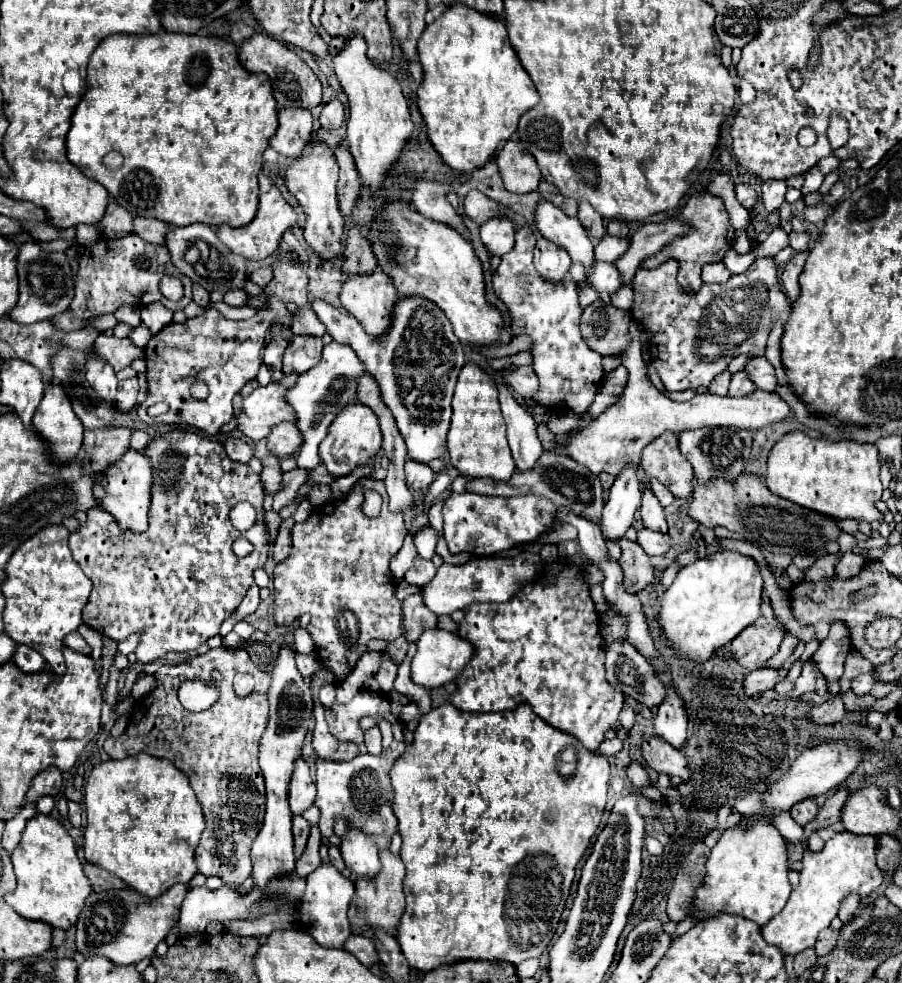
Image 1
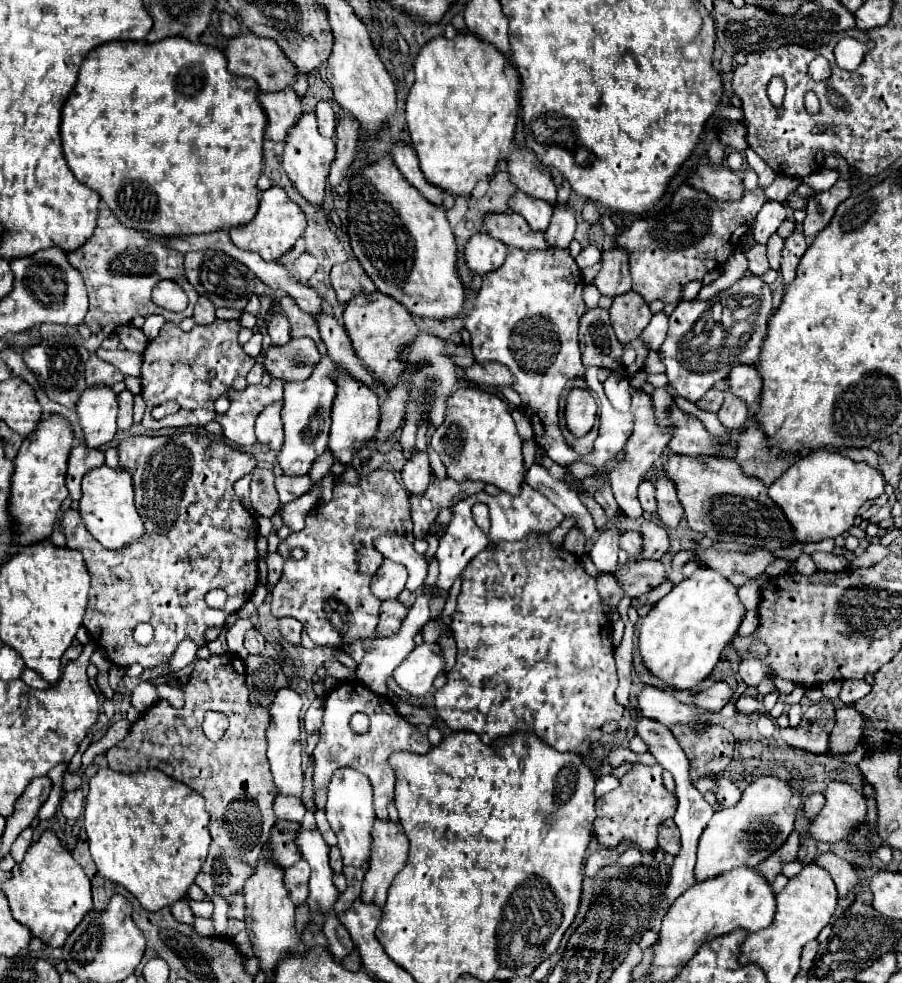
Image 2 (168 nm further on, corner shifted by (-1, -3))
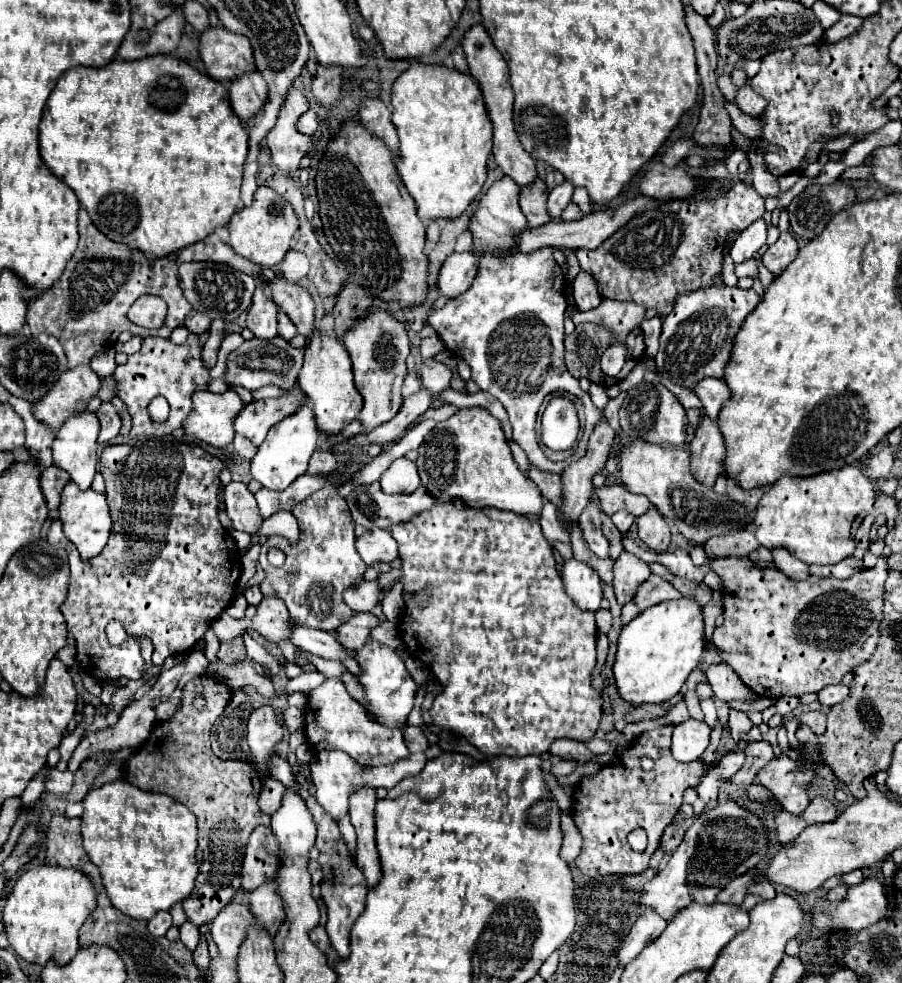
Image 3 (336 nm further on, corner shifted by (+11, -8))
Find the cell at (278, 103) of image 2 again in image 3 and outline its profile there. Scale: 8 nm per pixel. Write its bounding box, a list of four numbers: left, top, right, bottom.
[229,71,267,121]

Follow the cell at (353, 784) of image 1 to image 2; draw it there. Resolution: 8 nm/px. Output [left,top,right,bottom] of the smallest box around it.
[313,680,431,820]

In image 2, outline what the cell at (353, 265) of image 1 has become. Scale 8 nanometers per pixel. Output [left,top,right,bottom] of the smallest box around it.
[331,258,377,306]

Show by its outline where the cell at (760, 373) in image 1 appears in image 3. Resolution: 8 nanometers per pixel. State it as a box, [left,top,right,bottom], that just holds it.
[693,379,731,419]

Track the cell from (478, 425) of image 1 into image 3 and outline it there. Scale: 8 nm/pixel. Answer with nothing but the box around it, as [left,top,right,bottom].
[417,407,541,515]

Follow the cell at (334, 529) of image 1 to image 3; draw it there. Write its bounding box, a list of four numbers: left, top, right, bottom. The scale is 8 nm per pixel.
[259,473,367,633]

